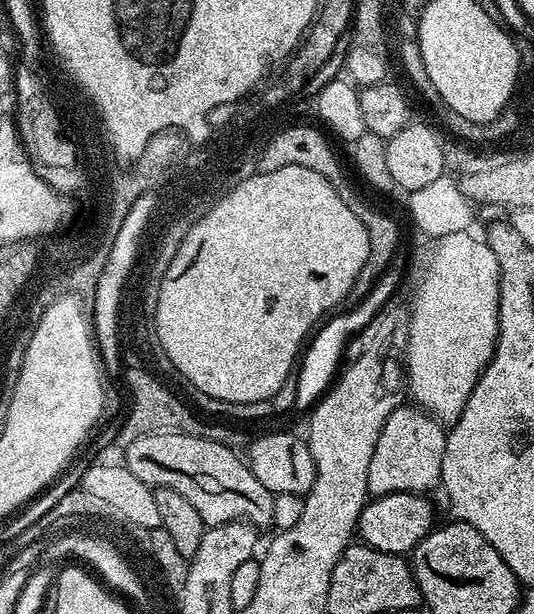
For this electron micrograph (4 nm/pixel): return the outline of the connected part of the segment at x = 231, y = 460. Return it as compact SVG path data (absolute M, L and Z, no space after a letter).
M148 435L139 437L125 450L124 467L131 469L139 481L149 484L156 489L160 486L170 487L175 493L183 493L195 509L199 509L199 517L209 526L220 523L235 523L244 521L253 524L258 529L273 527L273 497L269 491L251 473L248 462L241 459L236 450L214 439L204 439L202 435Z

